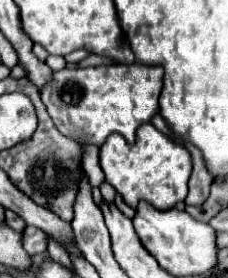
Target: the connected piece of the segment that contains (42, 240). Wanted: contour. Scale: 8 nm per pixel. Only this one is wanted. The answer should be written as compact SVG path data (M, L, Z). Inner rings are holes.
M28 225L22 231L22 245L26 249L28 255L36 255L36 253L44 253L46 251L46 233L40 231L38 227Z

